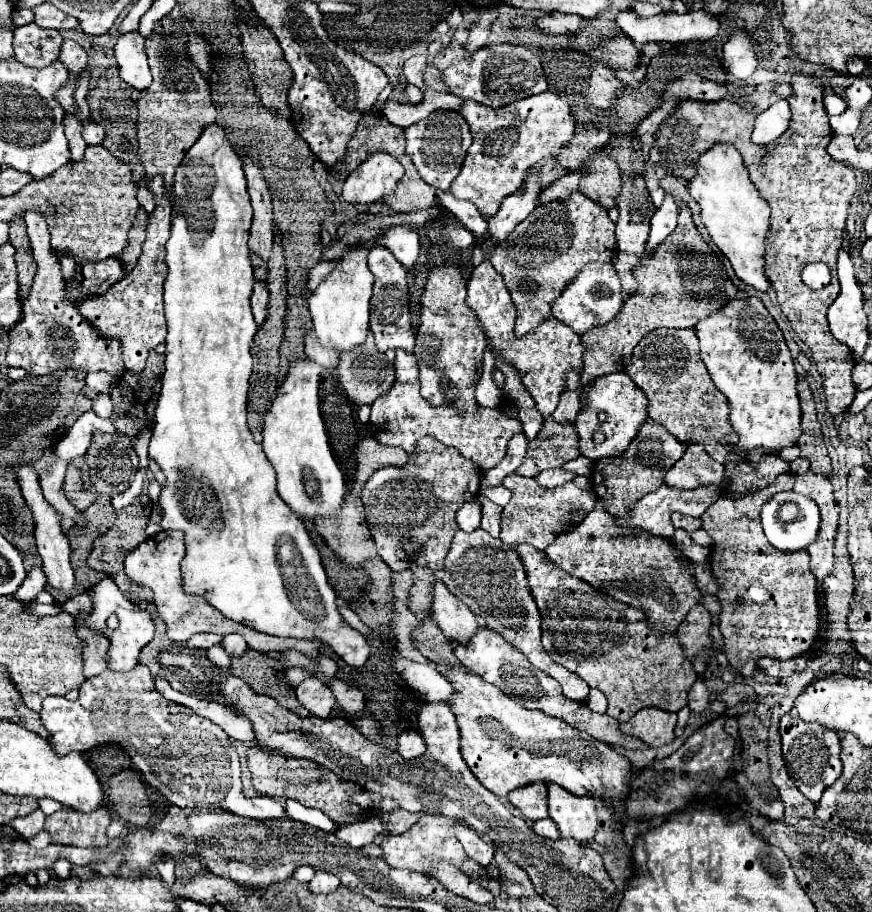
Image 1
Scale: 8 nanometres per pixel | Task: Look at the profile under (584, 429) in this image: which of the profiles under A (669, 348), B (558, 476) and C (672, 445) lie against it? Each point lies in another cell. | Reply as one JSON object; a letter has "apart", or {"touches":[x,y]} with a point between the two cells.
{"A":{"touches":[640,391]},"B":"apart","C":{"touches":[627,445]}}

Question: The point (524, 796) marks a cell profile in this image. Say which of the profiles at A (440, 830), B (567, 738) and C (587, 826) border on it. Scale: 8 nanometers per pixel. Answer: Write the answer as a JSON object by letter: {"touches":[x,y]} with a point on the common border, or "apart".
{"A":"apart","B":{"touches":[525,785]},"C":{"touches":[547,800]}}

